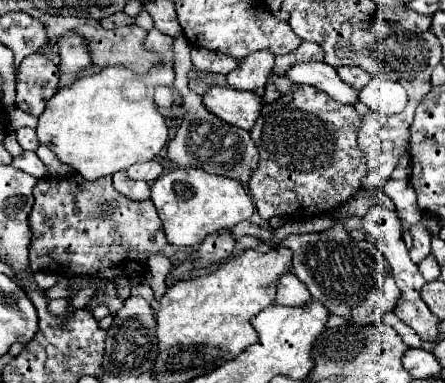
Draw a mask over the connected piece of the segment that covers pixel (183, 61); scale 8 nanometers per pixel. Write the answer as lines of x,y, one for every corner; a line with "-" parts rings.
183,35
173,39
175,89
181,93
183,105
187,105
189,115
181,121
175,139
171,139
171,143
167,147
169,159
173,163
177,163
179,167
197,167
197,169
205,169
209,173
217,173
217,175
237,179
239,183
247,183
249,175
257,167
257,149
255,149
255,145
253,145
253,141
245,129
233,127
233,125
221,121
219,117
215,117
213,113
209,113
203,107
201,97
189,89
187,71
191,71
191,67
193,67
191,59
189,59
189,51
191,51
191,45

